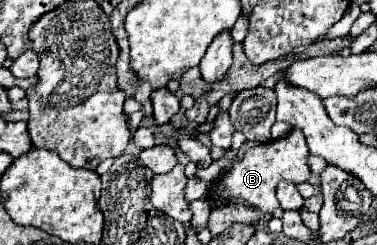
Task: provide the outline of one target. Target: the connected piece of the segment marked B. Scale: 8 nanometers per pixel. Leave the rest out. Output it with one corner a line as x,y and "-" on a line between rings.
292,129
286,137
260,143
246,151
242,159
236,159
232,169
228,169
216,183
212,183
210,197
222,199
228,203
246,203
254,209
260,209
262,213
272,213
280,207
276,199
276,185
280,181
292,181
292,183
304,183
310,177
310,165
308,165
308,145
306,137
300,129

